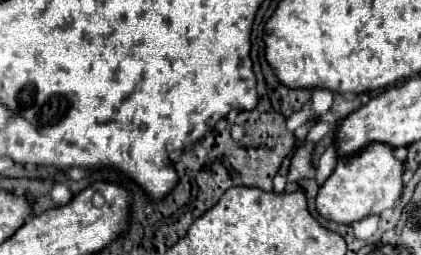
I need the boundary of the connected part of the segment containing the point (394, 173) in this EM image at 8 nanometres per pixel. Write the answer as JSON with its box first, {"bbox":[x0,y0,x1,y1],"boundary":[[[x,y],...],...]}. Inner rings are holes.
{"bbox":[315,143,403,225],"boundary":[[[371,143],[357,155],[337,159],[335,171],[321,185],[315,205],[317,213],[329,221],[351,225],[369,215],[381,215],[387,209],[393,209],[403,191],[403,161],[393,157],[393,149],[381,143]]]}

